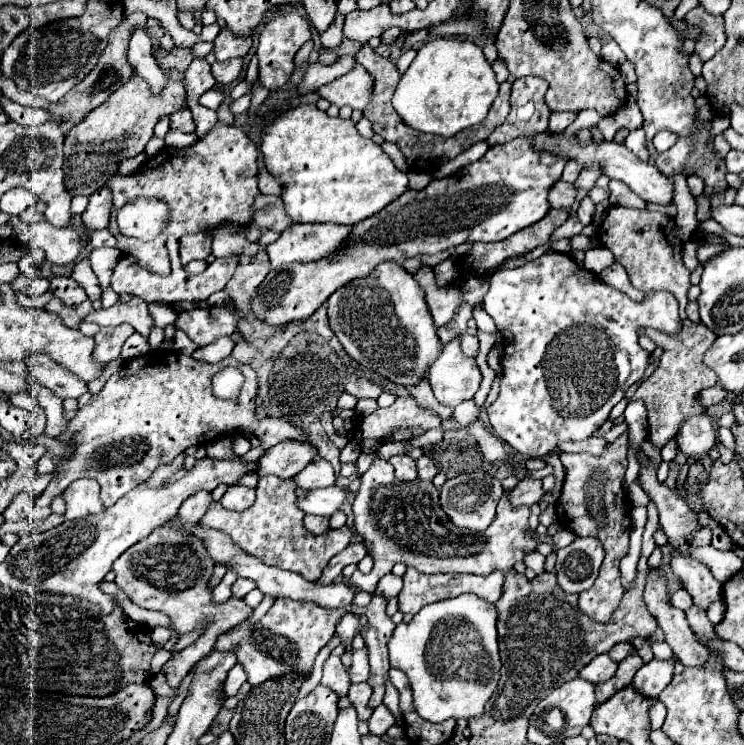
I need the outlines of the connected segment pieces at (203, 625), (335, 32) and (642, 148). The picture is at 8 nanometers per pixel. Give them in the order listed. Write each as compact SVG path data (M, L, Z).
M162 526L156 528L146 540L134 544L134 548L128 548L114 562L112 568L116 574L116 584L130 596L134 604L138 604L140 608L164 612L178 634L186 634L198 628L202 630L200 638L194 644L184 648L180 654L174 654L162 668L166 682L176 690L176 696L179 693L180 682L186 678L190 668L202 656L206 656L206 652L214 650L214 642L218 636L248 620L248 616L252 616L254 612L243 599L233 595L221 604L216 604L212 600L212 590L208 588L208 580L214 572L214 566L216 562L210 558L202 538Z
M336 12L336 18L334 18L334 22L330 24L330 28L326 30L326 32L322 32L322 44L326 46L326 48L336 48L340 42L342 42L342 38L344 38L344 34L342 34L342 24L344 24L344 16L340 14L340 12Z
M640 128L640 130L632 130L630 134L628 134L628 138L624 140L624 144L640 158L640 160L644 160L644 162L648 162L648 148L646 148L646 138L644 138L644 130Z

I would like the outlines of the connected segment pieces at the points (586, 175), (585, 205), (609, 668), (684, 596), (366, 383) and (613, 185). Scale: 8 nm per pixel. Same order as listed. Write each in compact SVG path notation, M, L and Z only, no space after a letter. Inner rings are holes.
M584 168L582 170L582 174L578 176L578 180L576 180L576 184L574 186L580 186L580 188L590 188L590 186L594 186L594 182L598 180L598 176L600 176L602 172L594 172L592 168Z
M586 196L578 208L578 220L582 224L590 224L592 222L592 216L594 216L594 202Z
M598 654L582 672L580 672L580 678L592 682L592 684L600 684L600 682L606 682L610 680L614 674L616 674L616 668L618 668L618 662L612 660L608 654Z
M678 590L678 592L674 592L674 594L672 594L670 604L672 604L674 608L686 610L686 608L690 608L690 606L692 606L692 600L690 600L690 594L688 594L686 590Z
M348 376L344 382L344 390L356 398L378 398L382 394L382 388L366 378Z
M616 180L610 182L610 202L616 206L632 206L632 208L646 208L646 202L636 196L634 192L630 192L630 188L626 188L626 184L618 184Z

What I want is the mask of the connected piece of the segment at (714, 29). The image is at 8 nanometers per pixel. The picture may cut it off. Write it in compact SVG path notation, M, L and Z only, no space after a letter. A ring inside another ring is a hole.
M702 6L690 10L684 18L686 22L694 24L694 26L702 26L704 36L700 42L700 54L704 60L710 60L724 44L726 44L726 30L724 30L724 18L722 16L714 16L708 14Z

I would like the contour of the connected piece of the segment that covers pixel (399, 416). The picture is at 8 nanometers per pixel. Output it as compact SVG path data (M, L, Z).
M400 396L388 408L378 408L374 414L358 420L364 440L382 440L396 428L438 428L440 416L432 410L420 408L412 396Z

